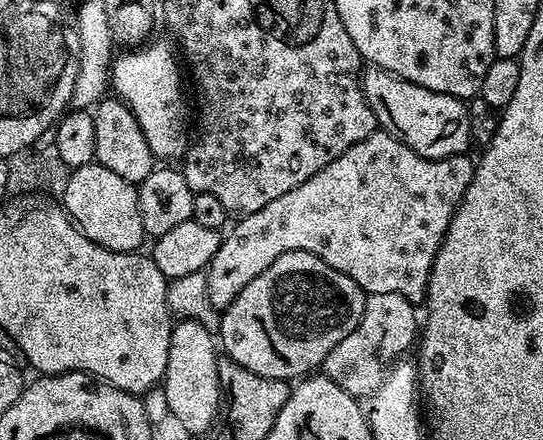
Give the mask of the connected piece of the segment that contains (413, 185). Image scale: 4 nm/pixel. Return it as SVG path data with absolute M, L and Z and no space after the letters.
M375 132L371 136L367 136L367 140L359 140L359 144L347 148L347 152L343 152L343 156L339 156L331 164L327 164L319 172L315 172L315 176L311 176L303 184L291 188L291 192L283 192L283 196L279 196L279 200L271 200L271 204L259 208L259 212L246 214L240 220L234 221L237 223L232 224L228 232L233 235L233 238L313 238L313 242L309 242L309 246L313 246L313 251L321 250L321 254L325 254L324 258L329 258L329 238L377 238L377 262L345 262L345 254L333 254L333 258L337 258L337 266L341 266L339 272L356 280L366 295L395 292L402 294L408 302L421 304L426 301L429 273L433 270L433 261L437 250L445 239L445 233L451 224L454 212L457 211L457 205L465 198L467 188L473 179L475 162L469 157L468 153L464 153L456 154L450 158L424 158L411 148L407 148L407 144L403 144L397 138L392 138L390 134Z

